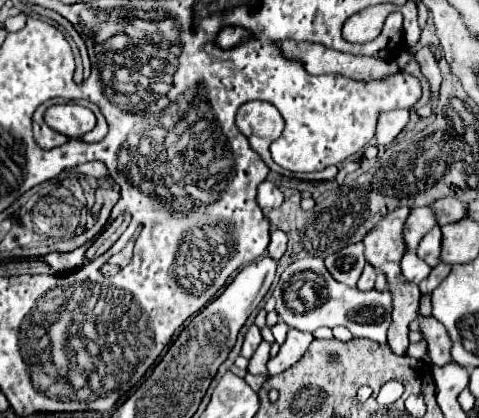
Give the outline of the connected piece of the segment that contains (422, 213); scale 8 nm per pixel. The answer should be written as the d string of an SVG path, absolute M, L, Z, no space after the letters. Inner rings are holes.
M429 207L411 209L409 219L405 221L405 249L415 251L419 241L421 241L421 237L435 225L437 225L437 221L435 221L435 217L433 217Z

